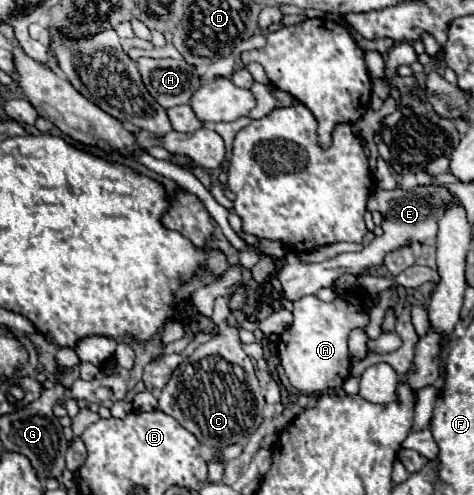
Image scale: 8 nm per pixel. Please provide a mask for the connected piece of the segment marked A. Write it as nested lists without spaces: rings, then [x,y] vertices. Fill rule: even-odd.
[[[315,295],[303,297],[293,303],[293,323],[279,337],[277,353],[285,369],[289,383],[303,393],[321,393],[327,389],[341,387],[349,379],[351,355],[349,355],[349,333],[353,329],[365,329],[369,325],[369,311],[363,299],[357,295],[337,297],[331,303],[319,301]]]

